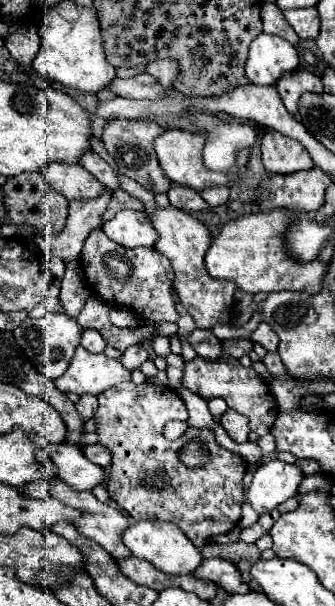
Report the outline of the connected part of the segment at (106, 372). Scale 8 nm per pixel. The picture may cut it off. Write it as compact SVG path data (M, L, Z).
M78 347L68 371L54 379L54 385L62 393L100 395L108 387L124 381L130 381L130 371L120 363L120 359L108 359L104 353L94 355L84 347Z

